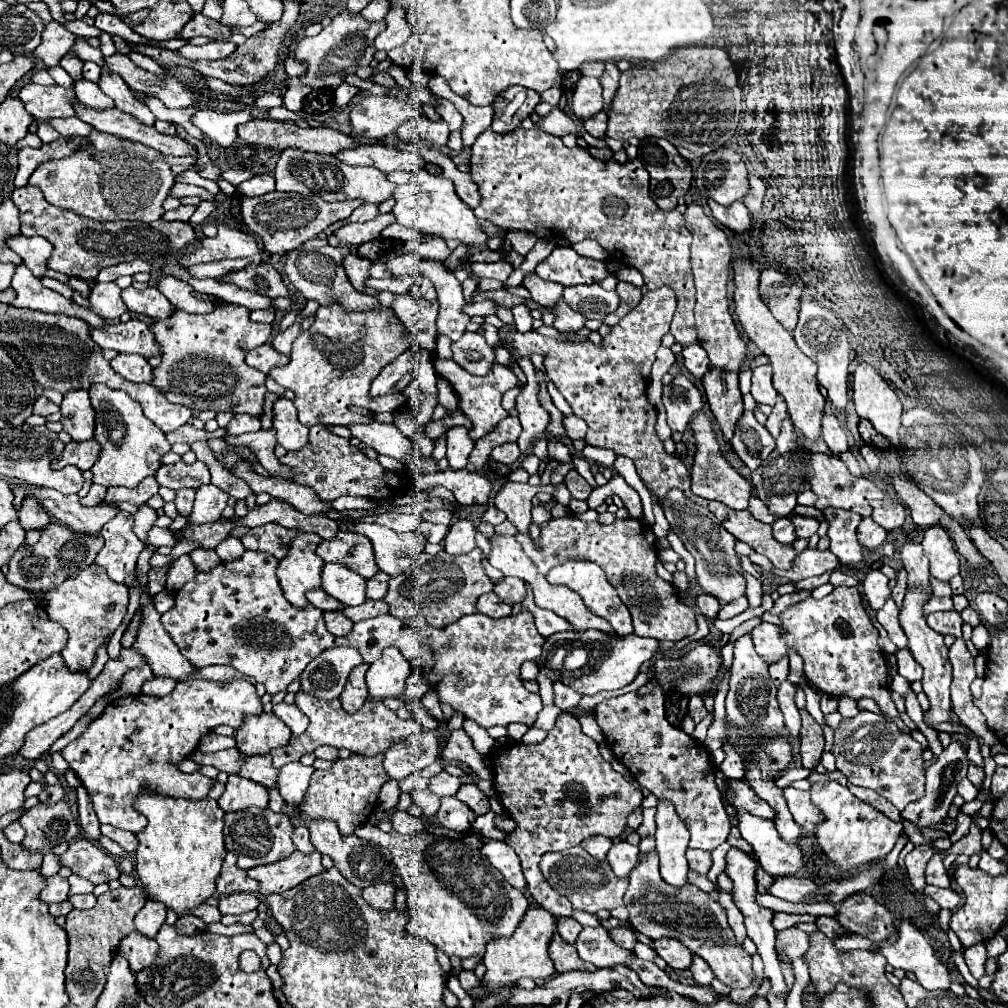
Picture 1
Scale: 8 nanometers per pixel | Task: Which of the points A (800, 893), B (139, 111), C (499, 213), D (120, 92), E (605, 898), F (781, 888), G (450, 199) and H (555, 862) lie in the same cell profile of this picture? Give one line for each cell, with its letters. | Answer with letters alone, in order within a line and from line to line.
A F
B D
C
E H
G

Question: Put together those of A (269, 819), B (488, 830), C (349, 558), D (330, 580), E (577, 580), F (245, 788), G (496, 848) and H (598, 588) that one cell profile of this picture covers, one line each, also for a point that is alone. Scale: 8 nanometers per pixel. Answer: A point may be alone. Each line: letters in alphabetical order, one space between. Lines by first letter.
A
B
C
D
E H
F
G

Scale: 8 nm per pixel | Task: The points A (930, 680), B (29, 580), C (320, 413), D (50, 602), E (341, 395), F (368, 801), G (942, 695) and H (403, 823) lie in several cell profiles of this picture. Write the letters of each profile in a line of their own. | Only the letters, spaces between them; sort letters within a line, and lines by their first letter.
A G
B
C E
D
F
H

